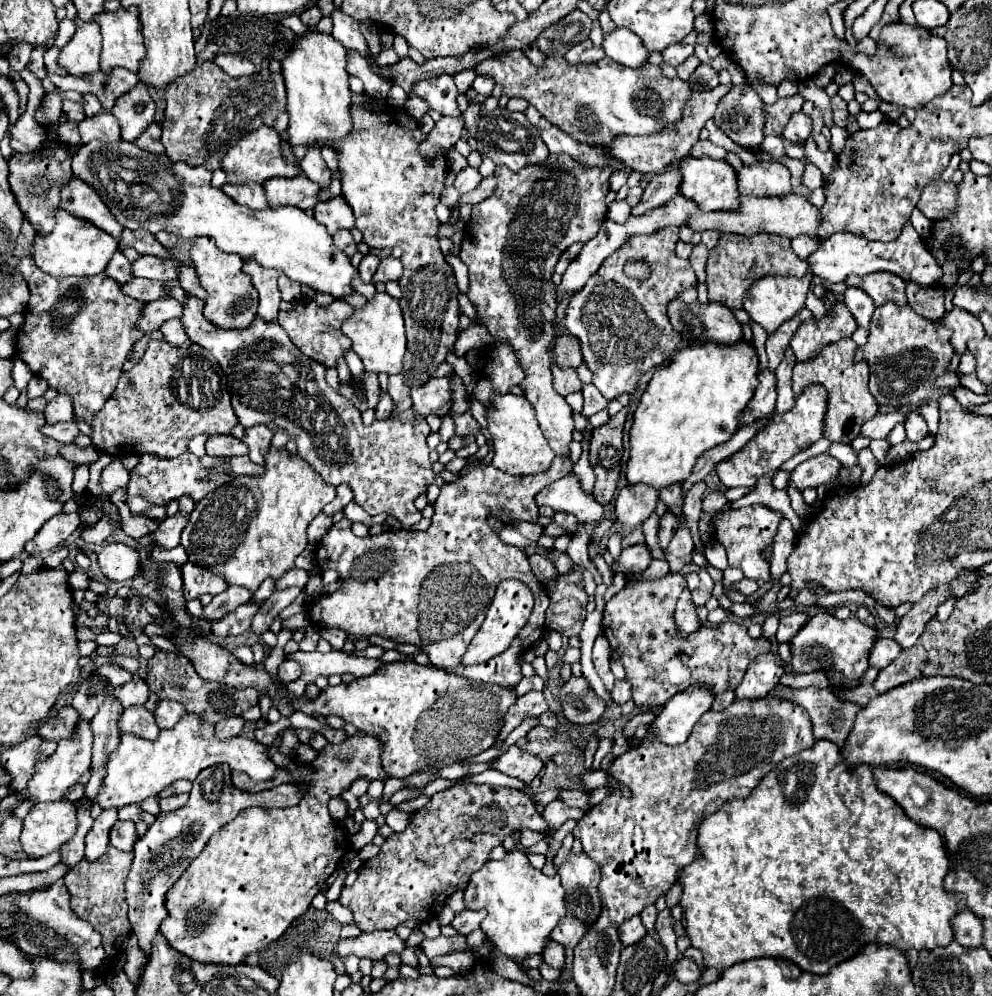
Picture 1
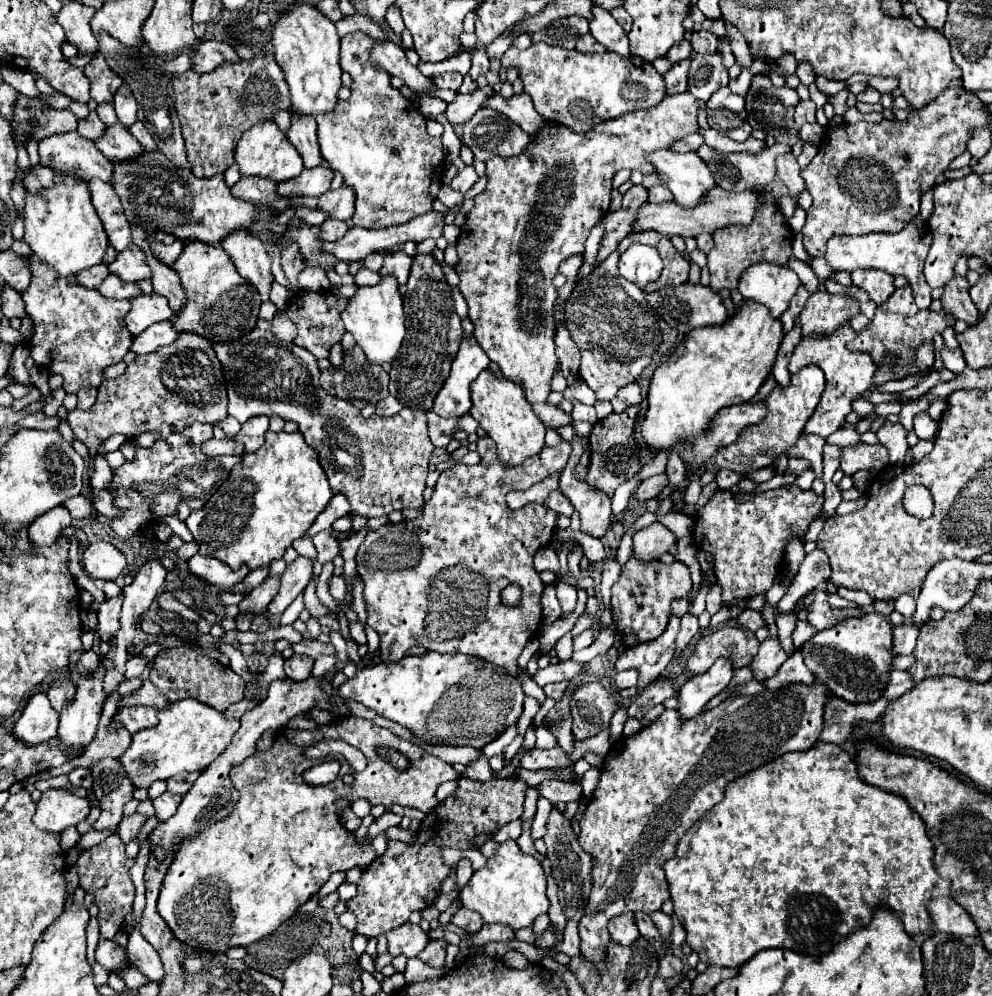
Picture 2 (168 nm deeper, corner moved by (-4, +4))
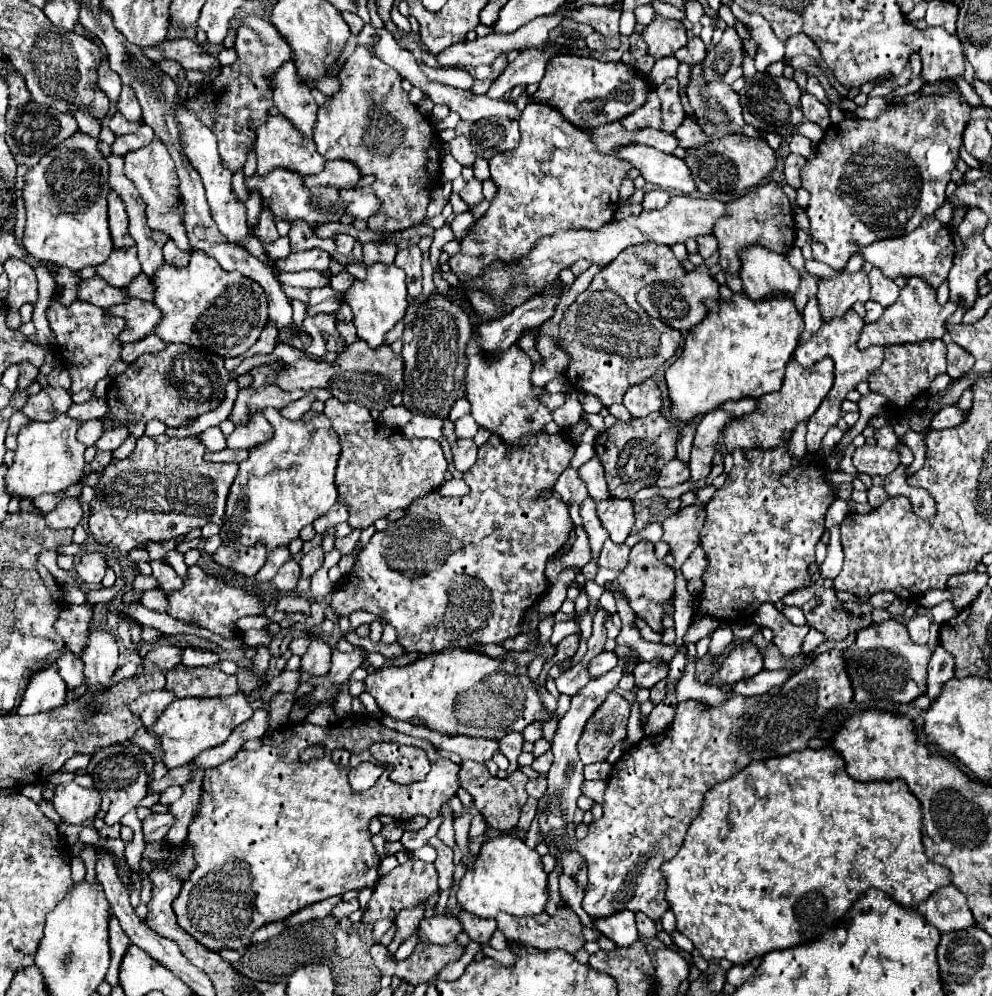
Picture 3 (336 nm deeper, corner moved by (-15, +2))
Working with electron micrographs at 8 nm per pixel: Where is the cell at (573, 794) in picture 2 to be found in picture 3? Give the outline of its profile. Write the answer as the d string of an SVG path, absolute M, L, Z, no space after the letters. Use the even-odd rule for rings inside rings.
M535 778L535 780L529 780L527 782L527 794L531 798L543 798L547 792L547 780L545 778Z

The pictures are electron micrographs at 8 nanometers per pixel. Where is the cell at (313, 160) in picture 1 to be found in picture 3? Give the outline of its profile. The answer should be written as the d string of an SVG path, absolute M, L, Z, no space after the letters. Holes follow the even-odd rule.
M291 60L279 68L279 74L271 76L275 80L275 106L279 112L303 134L303 138L313 140L313 126L317 122L317 102L309 88L299 84L295 76L295 66Z

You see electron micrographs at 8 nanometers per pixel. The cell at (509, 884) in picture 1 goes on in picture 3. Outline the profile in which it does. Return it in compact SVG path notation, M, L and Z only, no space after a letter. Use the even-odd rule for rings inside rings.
M497 836L489 842L485 842L481 846L477 864L473 872L467 872L459 884L459 892L457 892L457 902L471 914L479 916L479 918L495 918L499 912L505 912L509 916L517 916L517 918L525 918L525 916L537 916L545 912L549 900L549 892L547 892L547 872L543 870L541 864L541 856L529 848L523 840L515 838L515 836Z

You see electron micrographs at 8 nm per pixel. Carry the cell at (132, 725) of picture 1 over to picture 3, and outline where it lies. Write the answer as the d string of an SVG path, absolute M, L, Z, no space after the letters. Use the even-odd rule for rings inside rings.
M167 690L145 692L143 696L139 696L129 704L129 710L141 718L145 728L151 728L157 722L157 718L163 714L167 704L171 704L173 700L175 700L173 692L167 692Z

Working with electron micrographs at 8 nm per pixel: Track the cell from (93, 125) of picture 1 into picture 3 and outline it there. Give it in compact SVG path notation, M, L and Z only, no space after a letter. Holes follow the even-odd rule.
M155 138L149 146L127 152L123 156L125 160L125 174L127 178L135 184L135 188L139 190L143 202L147 204L147 224L151 230L161 230L167 232L171 236L171 240L175 240L175 244L183 250L191 250L189 246L189 238L185 232L185 226L181 224L181 214L177 210L177 202L179 202L179 180L175 174L175 164L165 148L165 144Z

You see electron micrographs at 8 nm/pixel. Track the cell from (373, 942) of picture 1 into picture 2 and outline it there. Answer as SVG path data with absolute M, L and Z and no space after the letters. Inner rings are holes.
M406 922L404 926L390 930L386 936L388 936L390 954L392 956L404 954L406 958L418 956L418 952L422 952L430 942L428 932L424 932L418 924L412 924L412 922Z

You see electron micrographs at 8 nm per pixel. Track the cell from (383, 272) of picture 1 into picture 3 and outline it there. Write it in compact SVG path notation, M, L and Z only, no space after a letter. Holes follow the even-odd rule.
M411 244L405 249L400 249L395 258L395 266L403 268L405 274L407 274L409 298L417 298L422 293L422 262L422 252L419 246L415 244Z

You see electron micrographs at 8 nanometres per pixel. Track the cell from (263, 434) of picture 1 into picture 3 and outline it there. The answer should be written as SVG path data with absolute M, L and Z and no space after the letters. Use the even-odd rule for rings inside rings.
M257 412L255 416L251 416L251 424L233 430L233 434L227 438L227 448L251 450L263 444L265 440L271 440L271 434L273 434L273 426L267 422L267 418L261 412Z

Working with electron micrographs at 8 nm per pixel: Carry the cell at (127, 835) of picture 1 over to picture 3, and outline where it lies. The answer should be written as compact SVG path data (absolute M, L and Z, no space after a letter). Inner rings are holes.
M151 814L151 816L147 816L143 820L143 838L145 838L145 842L161 840L169 832L173 822L175 820L171 820L171 814Z

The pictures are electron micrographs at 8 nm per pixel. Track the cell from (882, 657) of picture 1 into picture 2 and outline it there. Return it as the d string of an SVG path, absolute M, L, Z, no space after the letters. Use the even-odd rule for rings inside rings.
M910 622L894 626L894 648L898 654L912 654L918 638L918 628Z

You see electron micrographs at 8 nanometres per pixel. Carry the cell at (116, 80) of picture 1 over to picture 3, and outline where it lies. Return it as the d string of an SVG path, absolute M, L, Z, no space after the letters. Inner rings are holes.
M101 62L101 66L99 66L99 80L97 80L97 84L99 84L99 88L105 92L105 96L111 100L111 104L115 104L117 100L119 100L119 94L121 94L121 88L123 88L123 84L121 84L121 78L119 78L119 74L117 72L113 72L111 68L109 68L109 62Z

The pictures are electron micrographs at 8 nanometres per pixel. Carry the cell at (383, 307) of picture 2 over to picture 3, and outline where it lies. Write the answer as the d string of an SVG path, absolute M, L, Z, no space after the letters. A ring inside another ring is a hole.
M373 264L367 268L365 280L355 280L355 284L345 292L345 302L353 310L353 324L357 328L357 336L365 340L371 348L379 348L385 344L385 334L395 328L397 322L403 320L407 310L407 286L405 272L385 264Z

